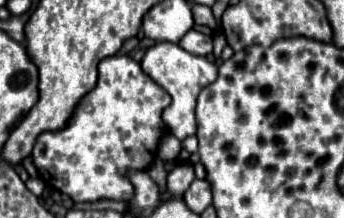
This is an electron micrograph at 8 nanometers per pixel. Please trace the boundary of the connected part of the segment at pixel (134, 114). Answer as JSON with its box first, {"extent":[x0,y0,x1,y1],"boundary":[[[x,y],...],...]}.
{"extent":[31,54,171,202],"boundary":[[[117,54],[117,56],[111,56],[111,58],[101,60],[101,64],[99,64],[99,80],[97,80],[97,86],[95,86],[95,88],[93,88],[93,90],[81,100],[81,104],[77,106],[77,110],[75,110],[75,114],[73,114],[69,126],[63,128],[63,130],[59,130],[59,132],[43,132],[43,134],[37,138],[37,144],[35,144],[31,156],[33,156],[35,168],[37,168],[37,172],[39,172],[39,178],[41,178],[41,174],[43,174],[43,176],[47,178],[47,182],[49,182],[53,188],[57,188],[59,192],[67,194],[73,202],[131,200],[131,196],[135,194],[135,188],[133,188],[133,184],[127,180],[127,172],[129,172],[129,170],[147,170],[147,168],[151,168],[151,164],[155,162],[159,142],[161,142],[161,138],[163,138],[165,134],[169,134],[169,130],[167,130],[167,126],[163,124],[163,118],[161,118],[163,110],[165,110],[169,104],[171,104],[171,96],[167,96],[167,92],[163,92],[163,88],[159,88],[159,84],[155,84],[155,82],[153,82],[153,80],[141,70],[141,64],[135,62],[131,56]]]}

